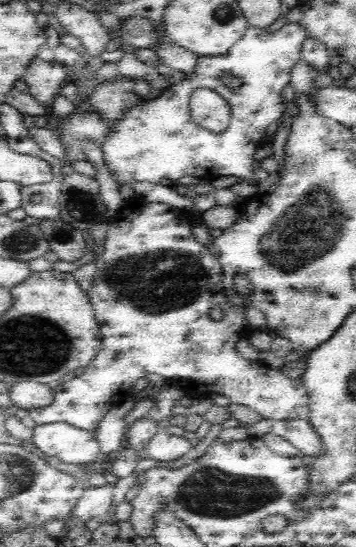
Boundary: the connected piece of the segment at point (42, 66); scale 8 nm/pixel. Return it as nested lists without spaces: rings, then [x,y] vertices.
[[[35,58],[24,71],[22,80],[28,86],[29,95],[38,104],[47,107],[69,78],[64,64]]]

